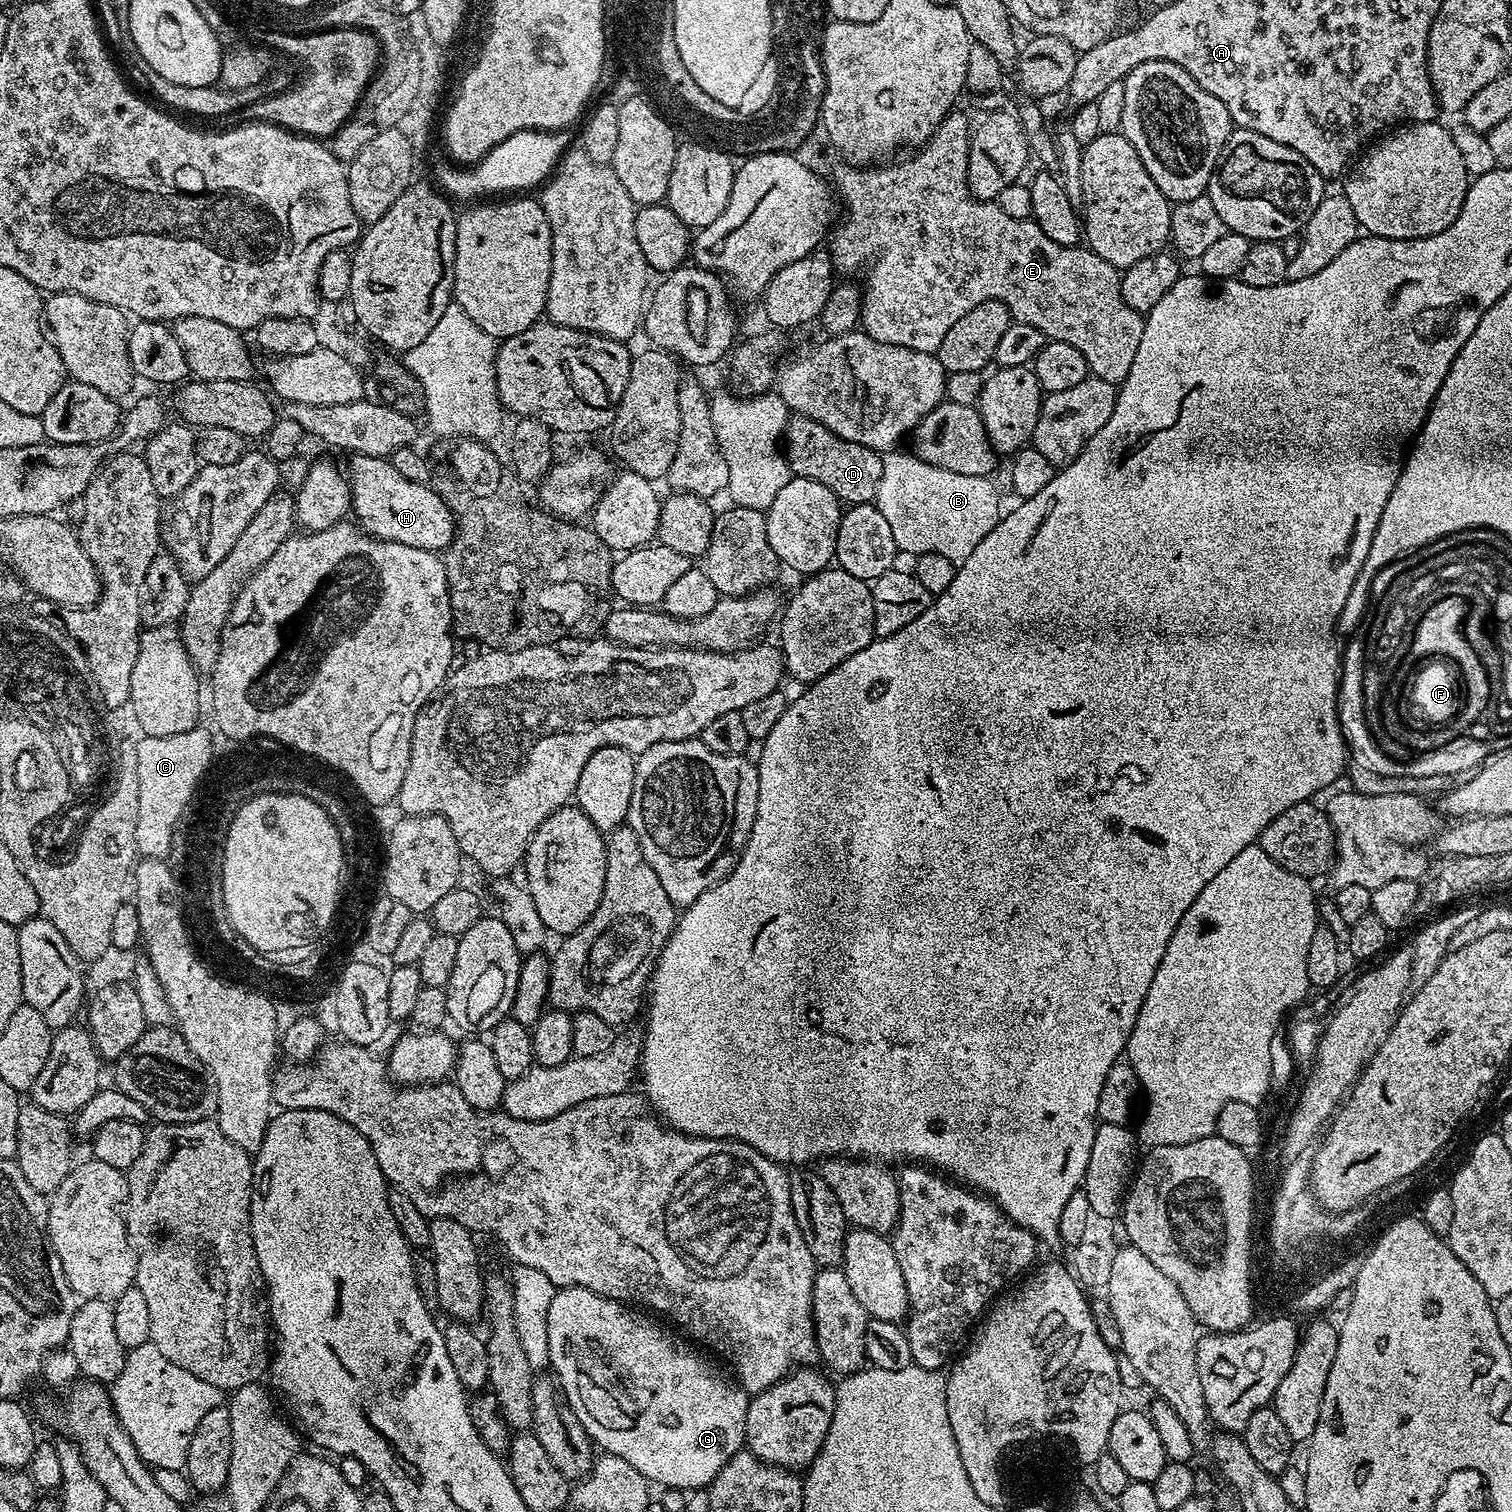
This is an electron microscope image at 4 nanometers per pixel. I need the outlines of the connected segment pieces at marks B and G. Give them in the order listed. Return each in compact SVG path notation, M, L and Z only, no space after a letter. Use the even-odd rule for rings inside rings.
M889 450L881 457L882 475L878 480L878 490L874 501L879 513L889 523L897 551L917 556L922 553L943 554L957 566L970 558L971 551L986 538L997 525L998 491L989 477L955 474L942 470L932 463L922 462L914 454L902 454L900 450Z
M561 1288L550 1305L549 1312L549 1362L551 1371L560 1377L562 1386L566 1390L566 1398L578 1414L578 1422L587 1430L597 1449L603 1450L609 1456L626 1458L638 1474L642 1474L653 1485L660 1484L664 1488L691 1488L707 1489L713 1478L745 1447L744 1431L746 1430L746 1414L748 1413L749 1393L740 1387L735 1379L723 1376L710 1361L703 1351L697 1350L683 1335L677 1334L671 1327L663 1328L659 1319L653 1318L647 1311L637 1310L635 1307L622 1304L618 1300L611 1300L602 1294L594 1294L585 1288Z

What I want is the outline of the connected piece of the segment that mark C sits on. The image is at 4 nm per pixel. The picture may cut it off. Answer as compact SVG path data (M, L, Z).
M197 726L189 732L169 736L141 735L135 741L138 758L138 826L136 850L149 860L164 860L167 828L176 827L186 816L188 803L212 760L212 740Z

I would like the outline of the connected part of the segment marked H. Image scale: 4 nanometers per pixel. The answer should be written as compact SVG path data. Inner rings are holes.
M357 456L346 467L352 489L354 520L369 536L439 553L448 547L456 532L456 522L446 502L427 483L410 482L394 470L391 459L383 456Z

